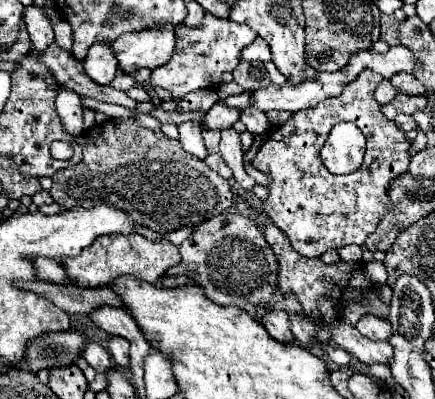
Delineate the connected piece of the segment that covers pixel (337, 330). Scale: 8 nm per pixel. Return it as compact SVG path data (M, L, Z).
M344 321L332 323L332 341L364 365L390 365L392 361L392 345L388 341L370 341L362 337L356 327L346 325Z

